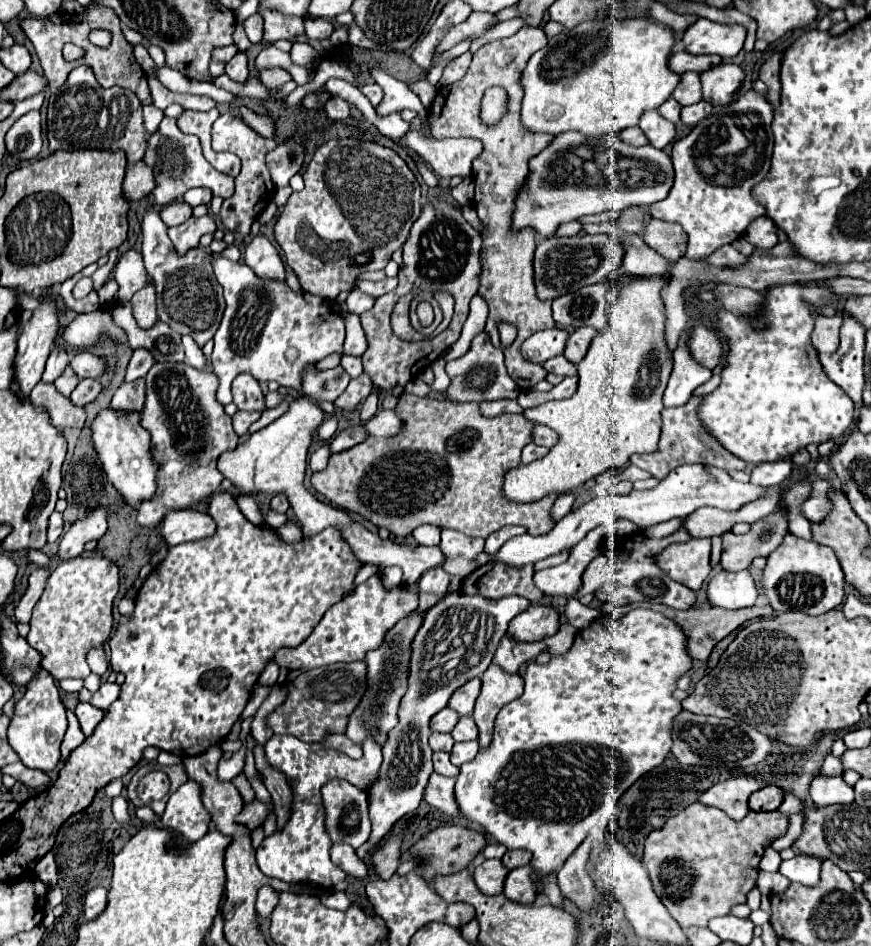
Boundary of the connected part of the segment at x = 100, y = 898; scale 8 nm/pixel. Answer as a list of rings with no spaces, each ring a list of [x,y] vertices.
[[[95,887],[87,893],[85,897],[85,919],[91,921],[97,915],[101,915],[101,911],[107,907],[107,889],[105,887]]]

